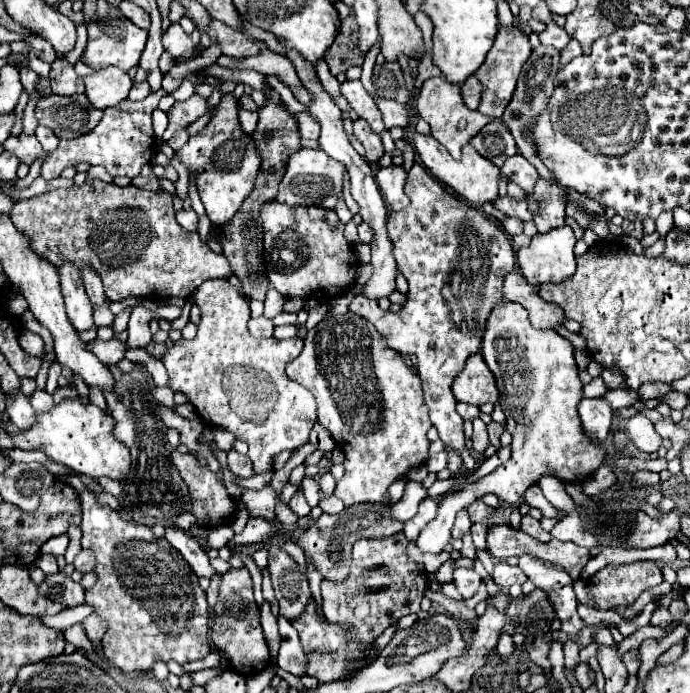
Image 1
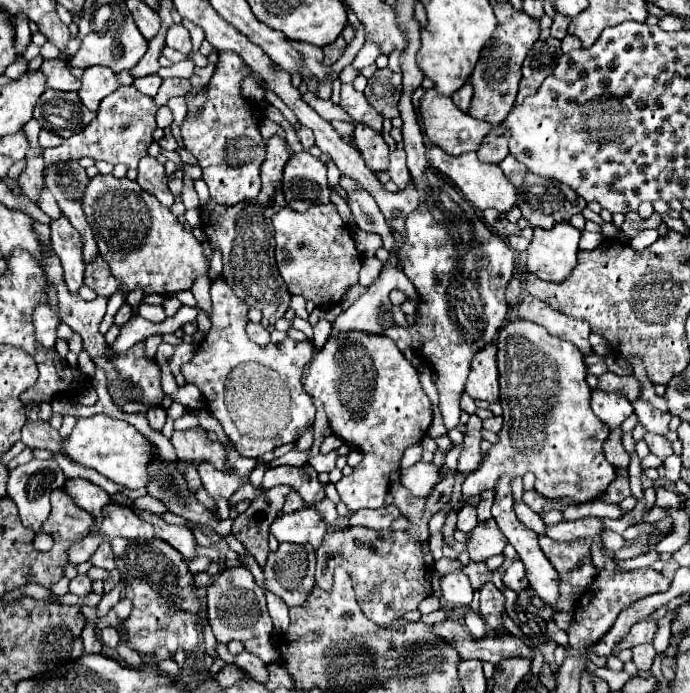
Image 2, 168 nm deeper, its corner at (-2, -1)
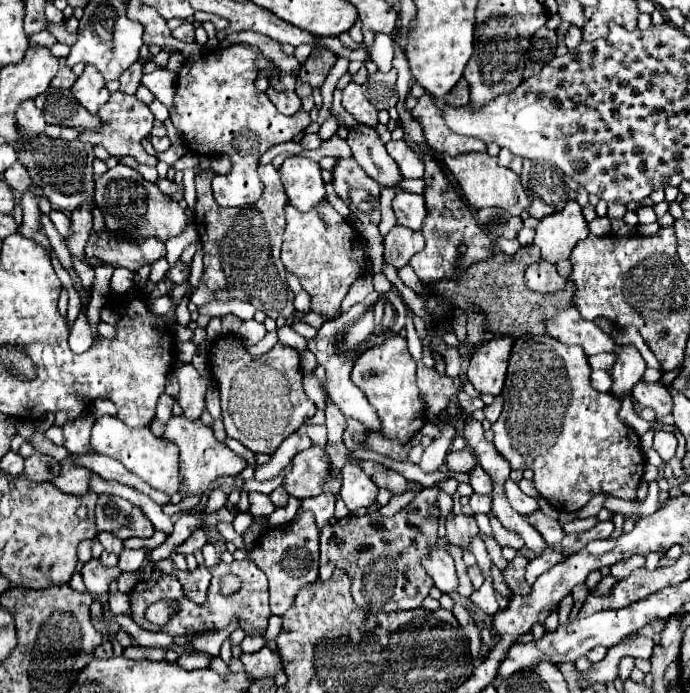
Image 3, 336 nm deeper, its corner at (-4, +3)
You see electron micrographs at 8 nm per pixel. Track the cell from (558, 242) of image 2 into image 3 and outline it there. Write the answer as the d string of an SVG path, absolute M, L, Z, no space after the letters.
M575 200L567 202L561 212L543 218L535 230L535 244L541 248L541 258L553 264L569 260L573 246L589 236L587 220Z

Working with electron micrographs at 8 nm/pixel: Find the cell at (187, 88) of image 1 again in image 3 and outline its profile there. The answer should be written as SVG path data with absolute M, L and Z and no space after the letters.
M115 92L111 94L109 102L99 110L99 118L105 122L105 126L97 128L97 130L87 130L79 136L81 142L93 142L93 144L103 144L113 156L135 156L139 164L149 164L149 166L157 166L157 158L149 156L143 146L141 146L141 138L145 138L151 128L153 128L153 114L149 110L147 104L139 102L135 96L127 96L123 92Z

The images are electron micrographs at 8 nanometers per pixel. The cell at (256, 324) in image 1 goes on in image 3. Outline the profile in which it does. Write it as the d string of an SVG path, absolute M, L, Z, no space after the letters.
M247 320L241 324L239 328L239 340L243 342L243 346L251 346L251 344L257 344L263 336L267 334L265 326L255 322L255 320Z

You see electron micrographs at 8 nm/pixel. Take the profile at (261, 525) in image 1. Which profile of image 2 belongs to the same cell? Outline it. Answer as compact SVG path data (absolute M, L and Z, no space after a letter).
M303 508L291 514L277 516L269 526L269 534L275 536L279 542L297 542L303 546L311 544L313 550L323 544L325 532L327 526L315 512L315 508Z

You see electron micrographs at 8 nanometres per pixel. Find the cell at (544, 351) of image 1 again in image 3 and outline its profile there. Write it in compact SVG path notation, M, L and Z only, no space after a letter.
M527 334L527 336L521 336L515 340L513 344L513 352L511 352L511 360L509 360L509 372L507 372L507 380L505 380L505 386L503 386L503 398L505 398L505 406L503 406L503 412L499 416L499 420L491 426L493 430L493 444L497 448L499 454L503 454L511 468L533 468L535 476L537 476L537 492L549 502L553 504L559 512L577 512L581 510L593 496L597 494L609 494L609 496L617 496L617 498L623 498L623 500L637 500L637 488L639 488L639 480L643 478L643 472L645 472L645 454L643 454L643 448L641 448L641 440L637 436L637 432L629 426L625 426L619 418L619 408L621 408L621 398L613 396L613 394L601 394L597 390L591 388L589 384L589 374L591 374L591 368L589 368L589 362L587 362L587 356L585 352L579 348L579 346L565 346L561 342L557 342L555 338L551 336L533 336L533 334Z

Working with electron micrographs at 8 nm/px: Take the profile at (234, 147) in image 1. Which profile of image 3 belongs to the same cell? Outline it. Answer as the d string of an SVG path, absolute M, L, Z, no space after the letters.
M233 44L219 48L217 52L205 50L199 60L183 62L177 74L177 90L169 120L183 134L185 146L195 154L225 154L233 162L233 170L227 176L213 178L213 196L223 208L255 204L263 194L257 174L259 156L275 144L293 140L311 124L311 118L303 108L293 116L283 116L269 102L267 94L257 90L257 58L257 46Z

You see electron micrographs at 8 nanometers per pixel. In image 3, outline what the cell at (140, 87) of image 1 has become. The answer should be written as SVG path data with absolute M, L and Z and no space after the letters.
M157 68L151 74L143 76L143 84L153 92L157 100L161 100L167 108L171 108L173 94L175 94L175 74L163 68Z

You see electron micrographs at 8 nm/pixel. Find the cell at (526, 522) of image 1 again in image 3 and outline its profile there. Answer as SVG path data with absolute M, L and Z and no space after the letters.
M511 478L505 482L505 494L507 494L509 504L513 506L513 510L519 512L519 514L523 514L523 516L533 514L533 512L539 508L539 506L537 506L537 500L531 498L531 496L527 496L527 494L523 494L523 492L519 490L519 486L517 486Z

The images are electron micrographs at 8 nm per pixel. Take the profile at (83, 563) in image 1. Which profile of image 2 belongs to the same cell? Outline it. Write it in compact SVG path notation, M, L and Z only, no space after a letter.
M109 542L101 544L95 554L89 558L89 562L97 568L105 568L105 570L115 570L115 564L113 564L113 554L111 554L111 546Z

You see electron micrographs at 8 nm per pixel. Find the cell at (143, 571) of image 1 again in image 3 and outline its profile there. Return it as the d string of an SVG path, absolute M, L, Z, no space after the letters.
M65 458L61 462L61 474L53 478L53 484L69 494L87 494L89 492L89 470L81 466L73 466L71 458Z

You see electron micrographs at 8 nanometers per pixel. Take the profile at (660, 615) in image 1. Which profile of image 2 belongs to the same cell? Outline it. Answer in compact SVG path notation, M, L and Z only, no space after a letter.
M653 620L637 622L637 624L631 628L631 632L621 640L621 644L613 650L613 654L617 654L617 650L621 650L621 648L633 648L633 646L637 646L637 644L653 642L655 632L657 632L657 622L653 622Z

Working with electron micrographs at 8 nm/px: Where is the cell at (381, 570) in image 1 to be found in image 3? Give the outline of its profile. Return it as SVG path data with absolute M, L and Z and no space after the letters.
M423 488L405 510L399 510L395 516L385 518L377 510L367 516L345 516L333 526L321 528L321 566L319 566L319 578L329 580L333 570L345 570L345 574L351 576L351 594L359 608L367 612L395 612L395 610L413 610L419 608L423 598L429 594L429 588L433 586L433 580L425 570L421 568L421 556L437 546L437 522L435 518L429 518L433 510L437 508L437 494L439 488Z

